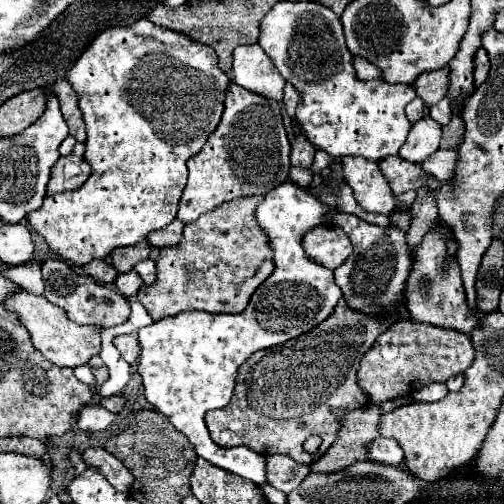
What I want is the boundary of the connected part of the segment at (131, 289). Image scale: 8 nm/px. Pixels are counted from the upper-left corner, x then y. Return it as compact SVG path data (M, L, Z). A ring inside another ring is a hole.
M135 271L121 273L121 275L117 275L115 285L117 285L117 291L119 291L121 295L131 297L131 295L137 295L137 293L139 293L139 289L141 289L141 277L139 277Z

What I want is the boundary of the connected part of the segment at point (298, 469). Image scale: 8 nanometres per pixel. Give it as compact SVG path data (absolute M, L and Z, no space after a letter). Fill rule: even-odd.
M269 455L267 457L267 481L283 493L291 493L299 483L311 473L309 465L301 465L287 455Z

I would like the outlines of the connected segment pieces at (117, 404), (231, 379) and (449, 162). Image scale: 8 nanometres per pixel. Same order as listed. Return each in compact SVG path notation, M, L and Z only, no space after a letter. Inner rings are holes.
M99 397L97 401L101 407L105 407L107 411L113 411L113 413L119 413L123 409L123 397Z
M289 181L281 183L263 197L255 211L255 219L273 249L275 269L265 283L257 287L247 309L237 315L187 311L139 329L141 355L137 369L143 377L147 401L187 435L199 457L255 481L259 487L265 485L265 457L245 445L223 449L213 443L205 427L205 413L221 409L231 401L237 369L249 355L307 333L333 313L343 295L333 279L333 271L317 265L301 251L301 237L309 229L323 225L327 211L329 205L315 199L313 193Z
M439 149L429 159L425 159L425 163L421 167L425 167L425 171L429 171L433 177L437 177L437 181L447 181L453 177L455 159L457 159L455 149Z

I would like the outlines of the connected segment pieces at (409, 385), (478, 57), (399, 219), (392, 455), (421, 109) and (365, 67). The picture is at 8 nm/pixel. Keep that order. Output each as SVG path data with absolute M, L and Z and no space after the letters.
M397 321L389 331L381 333L373 347L365 353L359 367L359 385L369 395L371 403L381 403L395 397L411 397L429 383L445 383L449 377L471 367L475 349L471 337L459 331L433 327L419 321Z
M479 47L475 51L475 69L473 69L473 79L475 79L475 85L479 87L485 79L487 79L487 73L489 73L489 57L487 57L487 51L483 47Z
M393 211L391 213L391 219L393 219L393 227L399 227L401 231L407 231L407 227L409 227L409 211Z
M377 437L373 443L367 443L367 459L387 463L387 465L401 465L403 453L395 439Z
M417 97L417 99L413 99L409 105L407 105L407 119L411 121L411 123L417 123L423 115L425 115L425 105L423 105L423 101Z
M353 55L353 67L357 71L357 77L363 79L363 81L365 79L381 79L381 71L373 63L363 59L363 57L355 57Z

